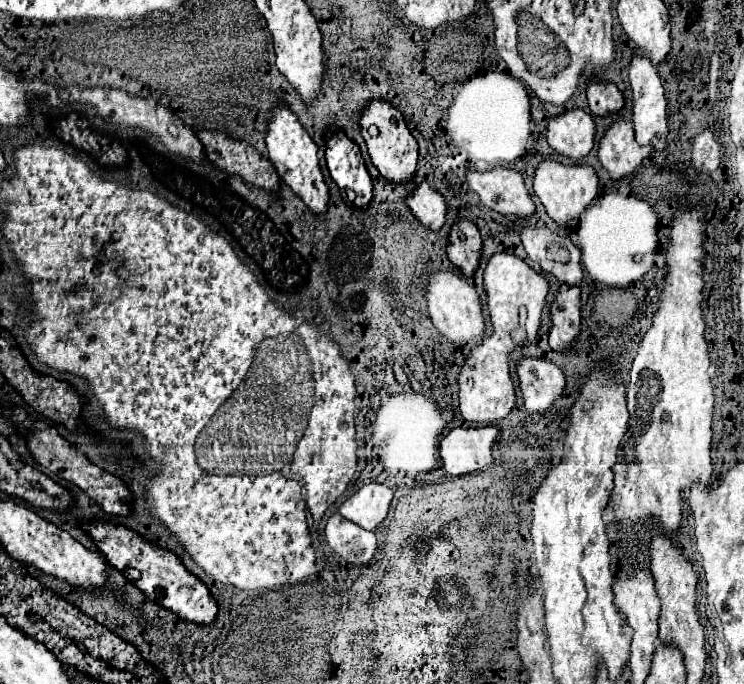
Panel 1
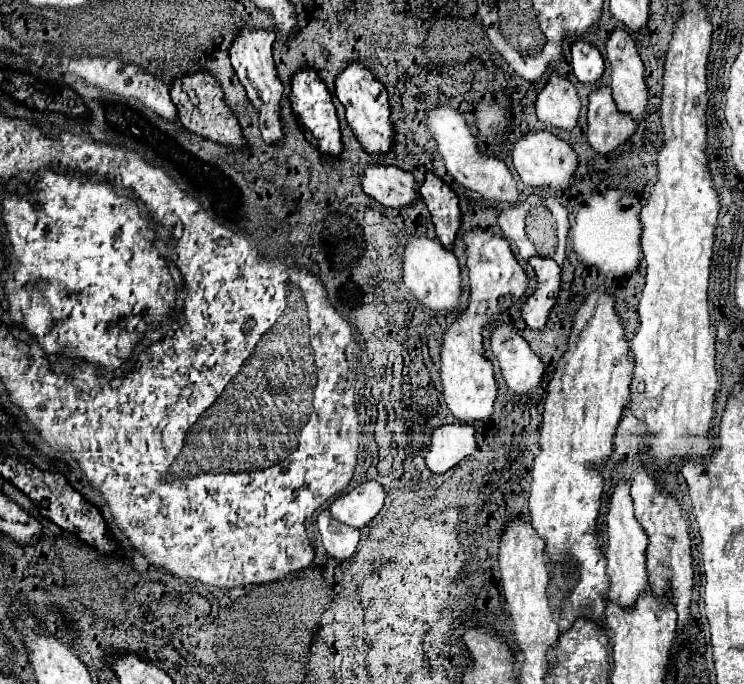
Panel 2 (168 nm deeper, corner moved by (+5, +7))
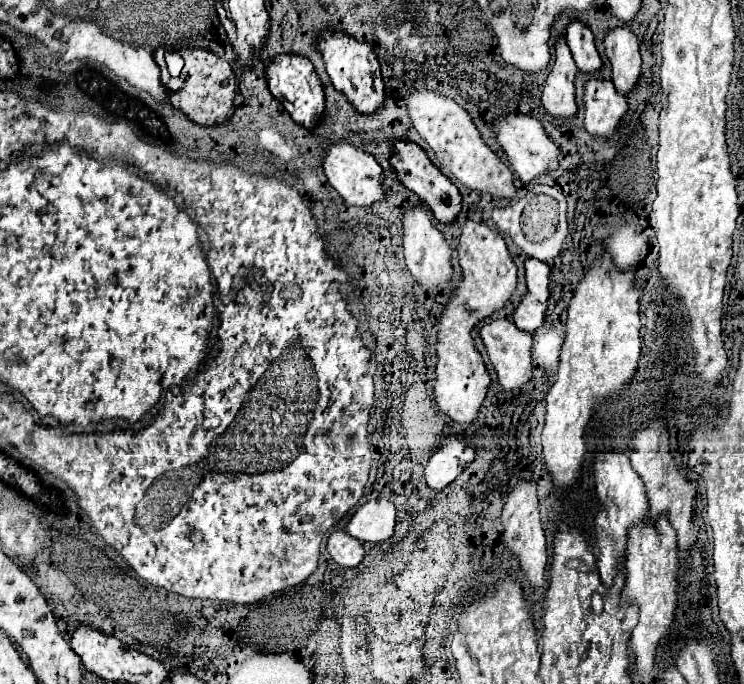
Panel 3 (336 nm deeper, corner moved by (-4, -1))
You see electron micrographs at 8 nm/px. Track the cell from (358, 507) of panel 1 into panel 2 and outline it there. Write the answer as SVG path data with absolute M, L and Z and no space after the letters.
M368 480L354 490L338 496L330 504L332 518L354 528L366 526L384 506L386 492L376 480Z

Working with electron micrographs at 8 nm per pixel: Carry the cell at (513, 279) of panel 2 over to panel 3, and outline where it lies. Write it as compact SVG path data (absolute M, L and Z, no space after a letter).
M467 220L461 226L459 264L463 276L457 290L447 300L445 310L437 320L437 366L435 366L435 402L443 414L459 424L471 424L485 400L489 388L489 372L481 354L473 346L471 330L485 316L501 310L517 286L517 268L507 252L503 238L481 222Z

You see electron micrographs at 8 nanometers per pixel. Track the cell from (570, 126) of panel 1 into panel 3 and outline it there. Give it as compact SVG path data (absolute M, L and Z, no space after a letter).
M557 38L555 64L553 64L549 76L545 78L543 96L541 96L541 102L551 116L567 118L567 116L577 114L575 88L573 88L575 74L577 74L577 66L573 62L571 50L563 38Z

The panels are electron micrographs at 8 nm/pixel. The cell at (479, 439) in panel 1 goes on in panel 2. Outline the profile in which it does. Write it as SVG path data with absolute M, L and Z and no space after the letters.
M446 424L432 432L426 466L434 474L442 474L466 456L476 452L476 430L472 424Z

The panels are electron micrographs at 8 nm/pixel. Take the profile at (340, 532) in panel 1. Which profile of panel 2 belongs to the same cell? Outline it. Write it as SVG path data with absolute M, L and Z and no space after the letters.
M328 510L320 512L317 517L317 526L322 544L330 556L334 556L338 560L352 558L352 554L356 552L356 546L360 542L360 530L332 520Z

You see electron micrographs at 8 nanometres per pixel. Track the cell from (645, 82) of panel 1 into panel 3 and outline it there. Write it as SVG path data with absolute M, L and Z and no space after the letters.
M615 28L605 36L603 44L605 54L613 68L613 84L617 92L621 94L631 92L641 72L641 54L637 36L629 28Z

